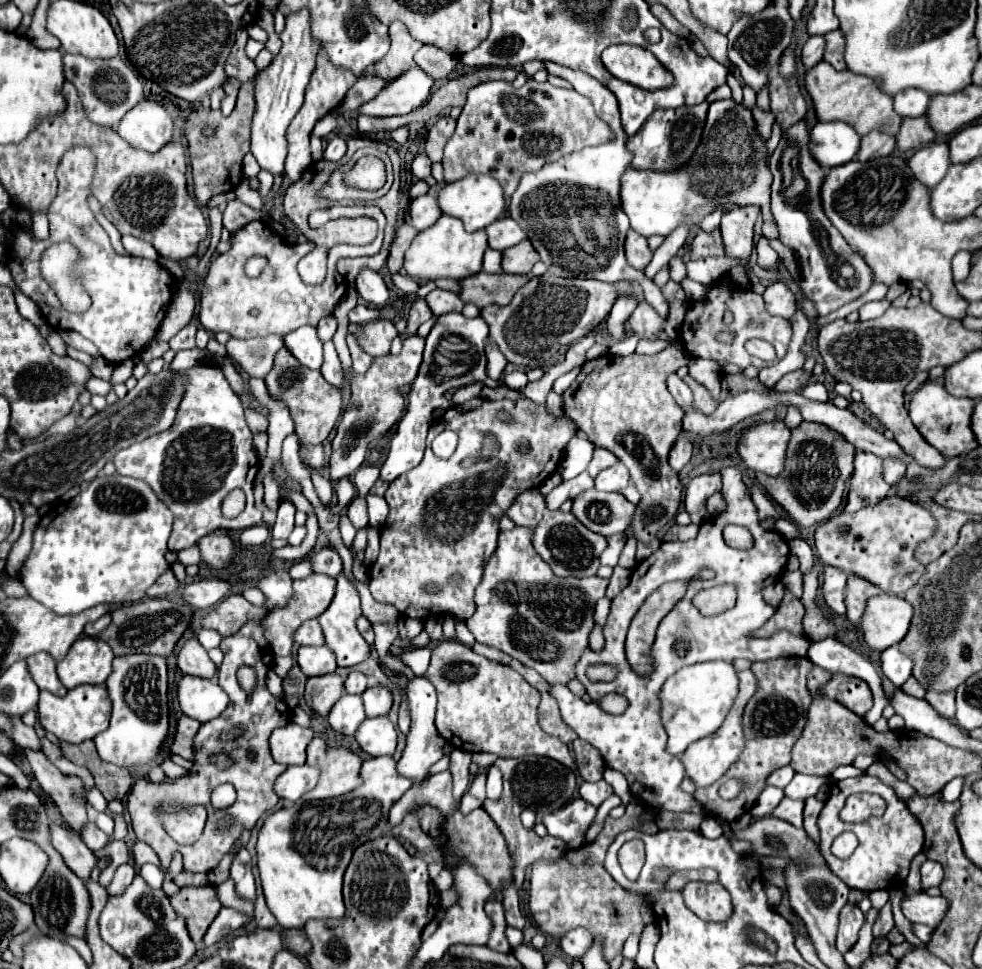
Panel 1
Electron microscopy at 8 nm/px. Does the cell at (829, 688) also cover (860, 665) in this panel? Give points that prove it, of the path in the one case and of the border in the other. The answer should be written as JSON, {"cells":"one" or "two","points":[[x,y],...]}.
{"cells":"two","points":[[833,674],[854,676],[858,679],[863,679],[870,686],[873,695],[873,707],[863,717]]}

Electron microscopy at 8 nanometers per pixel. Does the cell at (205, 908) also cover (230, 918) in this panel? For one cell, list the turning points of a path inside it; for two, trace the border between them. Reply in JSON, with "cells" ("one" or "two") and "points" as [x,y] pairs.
{"cells":"two","points":[[201,945],[212,921],[218,916],[223,906]]}

